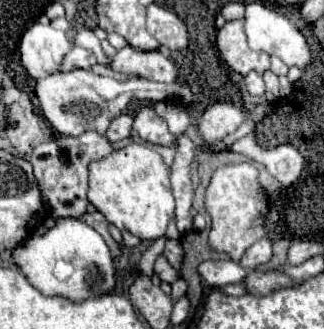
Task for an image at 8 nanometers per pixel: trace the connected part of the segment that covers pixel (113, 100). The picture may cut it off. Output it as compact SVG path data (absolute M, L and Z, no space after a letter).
M75 68L69 72L55 72L53 76L47 76L43 80L37 80L37 98L43 110L43 116L51 122L51 126L65 136L79 136L87 130L93 130L97 134L105 134L109 128L111 120L117 118L127 104L133 98L139 100L165 100L167 96L179 96L183 104L195 102L195 94L187 84L163 84L163 82L153 82L145 78L127 78L125 82L119 82L111 76L97 76L91 70Z

